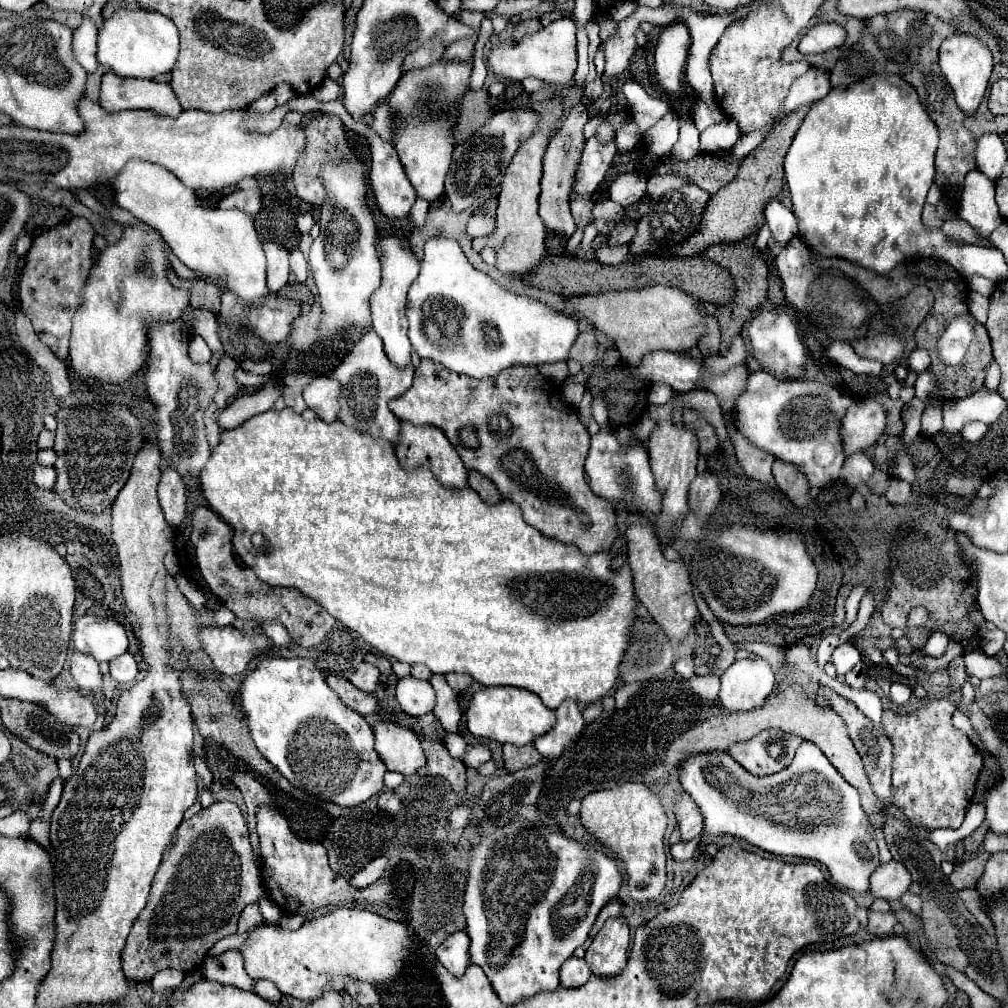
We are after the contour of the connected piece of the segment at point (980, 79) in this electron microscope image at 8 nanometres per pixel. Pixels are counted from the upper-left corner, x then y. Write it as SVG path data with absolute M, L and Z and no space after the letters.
M954 33L952 37L948 37L942 47L940 47L940 69L944 73L944 77L948 79L956 103L960 109L966 109L966 113L974 113L980 105L980 101L984 99L990 75L992 75L992 53L990 49L974 35L966 35L966 33Z

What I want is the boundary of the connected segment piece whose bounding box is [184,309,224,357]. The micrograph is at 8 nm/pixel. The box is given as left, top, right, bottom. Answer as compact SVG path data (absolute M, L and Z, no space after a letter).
M186 309L184 311L184 321L186 325L196 333L200 335L212 353L216 353L218 357L224 357L224 349L222 349L222 343L216 335L216 317L210 313L210 311L202 311L202 309Z

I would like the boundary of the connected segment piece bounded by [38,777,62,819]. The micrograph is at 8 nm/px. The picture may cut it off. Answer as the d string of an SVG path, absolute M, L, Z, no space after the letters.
M56 777L54 781L52 781L52 785L50 785L50 793L48 793L48 797L46 797L46 801L44 801L44 807L42 807L42 811L40 811L40 819L44 819L44 817L50 817L52 815L52 811L54 811L54 807L58 805L58 801L60 801L60 795L62 795L62 779L60 777Z

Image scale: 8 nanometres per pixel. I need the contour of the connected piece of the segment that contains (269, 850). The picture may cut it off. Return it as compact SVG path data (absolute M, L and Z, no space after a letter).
M260 807L256 813L256 831L260 837L262 853L262 879L266 895L276 905L290 913L310 913L326 905L338 905L346 901L368 901L368 903L394 903L392 885L388 879L378 881L366 889L354 889L348 879L336 875L328 867L326 849L320 843L298 839L286 819L270 807Z

